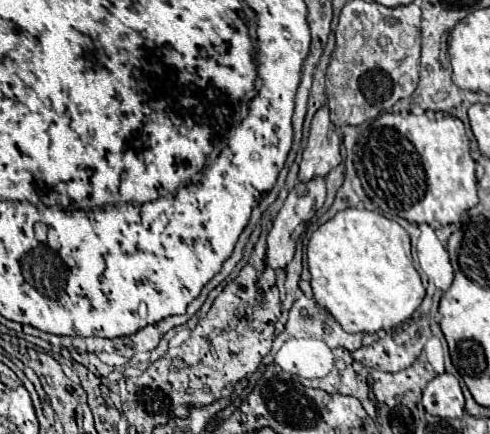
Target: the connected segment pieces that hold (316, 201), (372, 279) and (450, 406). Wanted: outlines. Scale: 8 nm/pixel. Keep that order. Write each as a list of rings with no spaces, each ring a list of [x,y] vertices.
[[[314,178],[314,180],[306,182],[306,184],[300,182],[300,184],[296,184],[296,186],[290,190],[290,194],[288,194],[284,206],[282,206],[280,212],[276,214],[276,218],[274,218],[274,222],[272,222],[272,228],[270,228],[270,232],[268,232],[268,240],[266,240],[268,246],[266,246],[264,270],[262,270],[262,274],[258,276],[258,280],[256,280],[256,286],[258,286],[260,292],[268,292],[268,290],[276,284],[278,276],[280,276],[280,274],[286,274],[286,266],[288,266],[288,262],[290,262],[292,256],[294,256],[296,240],[300,238],[302,230],[306,230],[306,224],[308,224],[308,220],[316,214],[316,210],[322,208],[324,200],[326,200],[324,178]]]
[[[346,208],[338,212],[332,220],[322,224],[312,234],[306,256],[316,302],[326,308],[346,332],[388,332],[400,322],[408,320],[410,314],[414,314],[424,300],[426,288],[422,286],[420,274],[412,264],[408,232],[398,222],[388,220],[382,214],[370,212],[366,208]]]
[[[444,372],[440,376],[434,376],[428,386],[424,388],[422,398],[424,408],[442,418],[462,418],[464,414],[464,394],[460,388],[460,382],[456,376]]]

